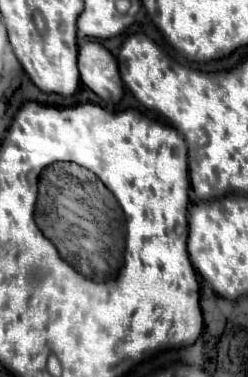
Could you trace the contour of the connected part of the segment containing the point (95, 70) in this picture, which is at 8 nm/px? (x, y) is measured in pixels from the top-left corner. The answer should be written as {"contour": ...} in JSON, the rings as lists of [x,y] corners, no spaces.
{"contour":[[[81,42],[79,46],[79,72],[81,82],[107,102],[123,98],[123,82],[119,76],[117,60],[109,50],[97,42]]]}

